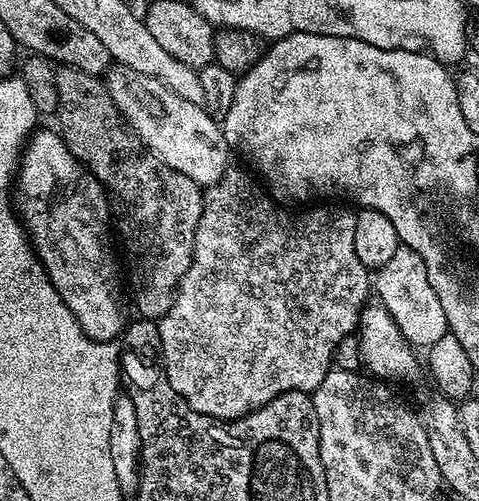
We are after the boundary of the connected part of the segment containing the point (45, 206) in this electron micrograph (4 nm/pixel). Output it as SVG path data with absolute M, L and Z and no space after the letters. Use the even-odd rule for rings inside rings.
M53 127L35 131L33 135L27 139L25 148L18 162L18 170L16 173L16 212L24 221L24 227L28 233L28 239L31 248L38 255L38 261L44 266L47 278L52 282L52 286L56 286L56 290L60 294L60 298L64 298L64 302L68 306L68 310L72 310L72 314L76 318L76 322L80 322L80 326L84 330L84 334L93 340L109 340L117 341L124 331L124 319L122 320L122 308L118 305L118 268L120 272L120 264L114 261L114 252L106 245L106 228L108 232L108 217L111 215L112 208L108 203L107 193L102 187L102 183L95 176L91 176L78 159L68 150L66 141Z

